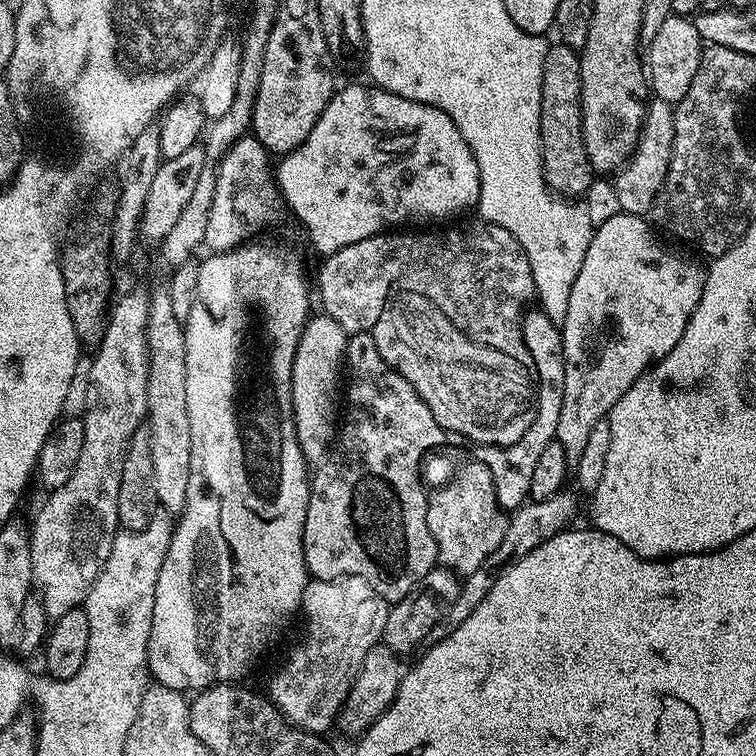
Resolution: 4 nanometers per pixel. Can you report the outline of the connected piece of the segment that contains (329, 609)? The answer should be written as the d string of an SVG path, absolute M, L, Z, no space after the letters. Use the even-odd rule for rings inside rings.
M339 576L336 580L318 580L315 578L309 579L308 585L304 587L304 602L302 605L302 617L304 616L304 637L301 638L300 641L297 642L296 645L293 646L292 649L289 650L288 653L284 656L284 661L281 662L280 665L276 668L276 673L273 674L272 677L268 680L268 690L266 689L266 696L270 699L276 706L277 710L280 711L281 715L284 716L285 720L289 722L293 727L300 728L302 731L315 732L319 734L327 733L326 730L329 727L330 729L336 723L336 715L340 713L340 709L344 707L344 700L348 697L348 692L352 689L352 683L356 681L356 675L360 672L360 667L362 666L362 658L366 658L366 654L370 654L370 650L374 647L375 644L381 643L384 627L386 626L386 618L388 617L388 609L390 607L389 601L382 599L378 594L378 590L374 590L374 586L370 586L370 582L366 582L366 578L358 578L357 576Z

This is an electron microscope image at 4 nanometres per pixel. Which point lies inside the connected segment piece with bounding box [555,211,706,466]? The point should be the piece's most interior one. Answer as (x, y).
(633, 297)

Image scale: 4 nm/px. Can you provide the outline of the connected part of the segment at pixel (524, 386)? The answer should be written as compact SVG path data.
M475 222L476 224L464 224L461 228L448 228L445 232L428 232L432 230L389 230L378 236L371 236L365 240L359 240L353 244L342 246L342 250L329 252L323 257L324 265L320 268L320 300L324 303L323 311L334 322L338 322L344 328L345 333L355 334L366 332L374 338L374 346L378 346L378 354L389 366L414 390L418 390L418 398L430 406L430 414L434 414L437 422L449 434L456 432L473 440L473 445L483 446L486 444L497 444L498 446L510 446L530 430L530 422L534 422L536 413L536 390L538 377L534 358L530 358L530 350L526 350L526 342L522 334L522 319L526 305L536 295L534 286L534 274L530 274L530 262L518 246L514 234L497 224L487 222Z

